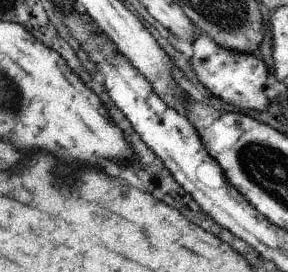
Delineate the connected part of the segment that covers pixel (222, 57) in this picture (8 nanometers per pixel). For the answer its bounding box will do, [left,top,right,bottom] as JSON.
[191,34,268,111]

